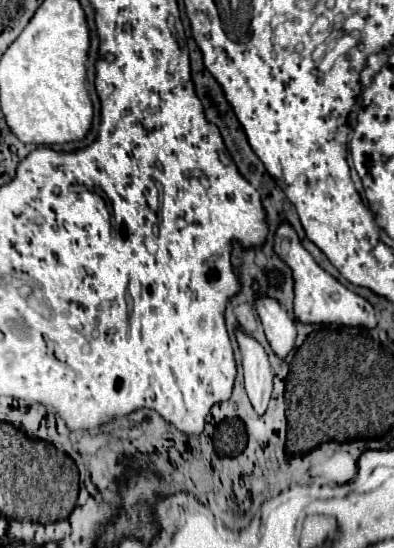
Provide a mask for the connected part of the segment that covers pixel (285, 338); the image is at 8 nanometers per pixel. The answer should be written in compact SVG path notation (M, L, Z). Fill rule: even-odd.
M272 298L256 300L256 308L266 332L266 338L278 358L286 358L294 350L296 342L296 322L288 312Z

